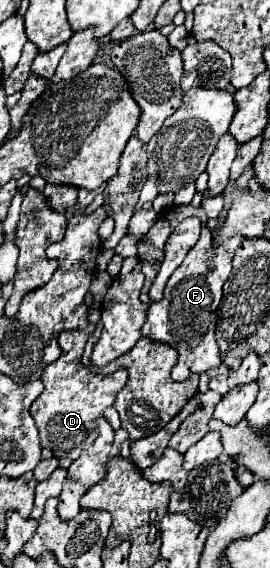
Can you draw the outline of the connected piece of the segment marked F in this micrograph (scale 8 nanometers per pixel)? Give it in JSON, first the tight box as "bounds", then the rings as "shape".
{"bounds":[142,226,244,382],"shape":[[[202,226],[198,244],[194,244],[194,248],[186,254],[182,266],[178,266],[168,280],[168,284],[164,288],[162,306],[148,308],[148,316],[142,326],[142,334],[156,342],[166,342],[176,348],[178,362],[172,370],[172,378],[178,382],[186,380],[194,372],[200,374],[200,372],[206,372],[206,370],[222,364],[220,348],[214,338],[216,310],[218,310],[218,304],[222,298],[222,284],[230,276],[234,252],[242,242],[244,242],[244,238],[234,236],[216,248],[210,230],[206,226]]]}

